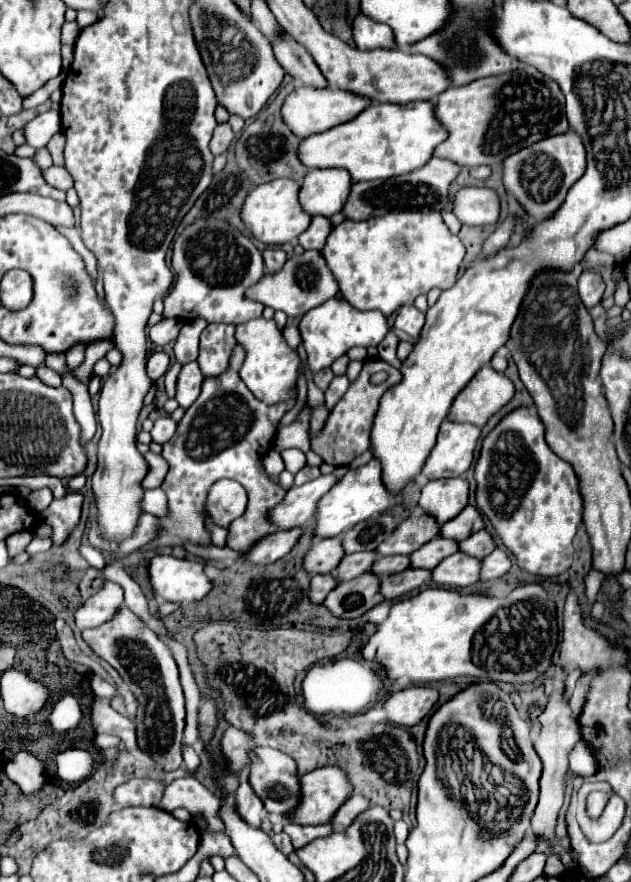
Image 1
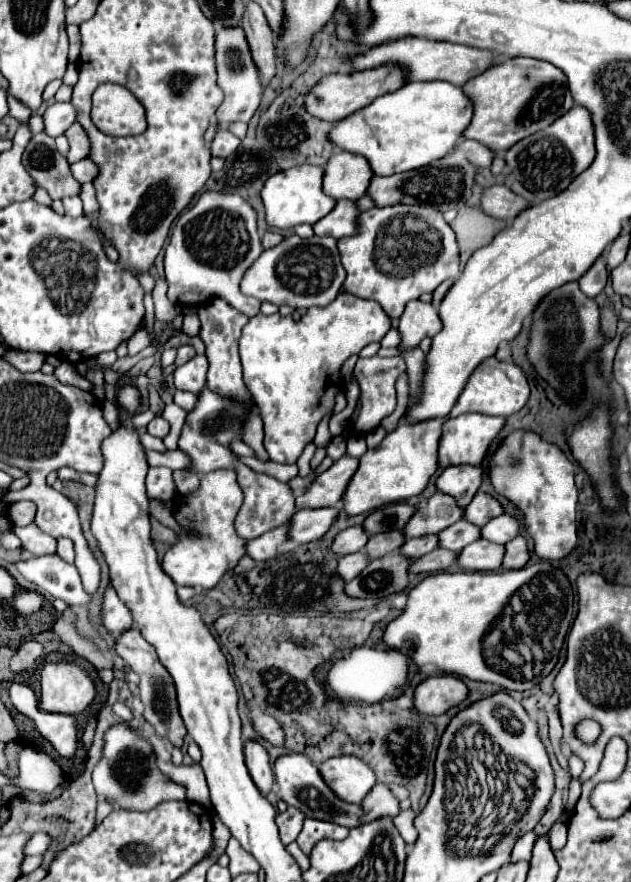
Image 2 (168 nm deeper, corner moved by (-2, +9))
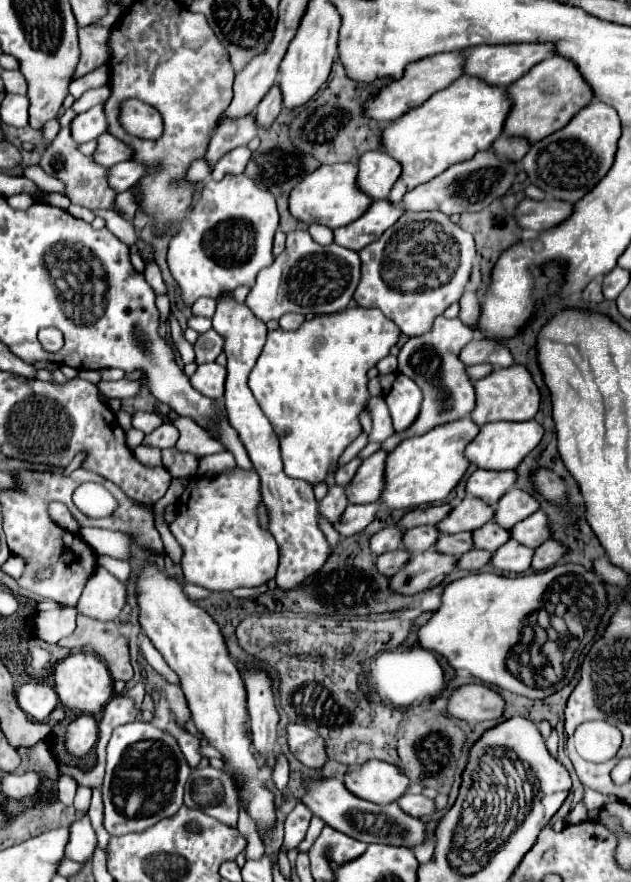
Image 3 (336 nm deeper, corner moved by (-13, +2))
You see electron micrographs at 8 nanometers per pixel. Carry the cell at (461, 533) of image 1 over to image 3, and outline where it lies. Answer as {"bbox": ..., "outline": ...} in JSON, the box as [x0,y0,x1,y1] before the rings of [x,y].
{"bbox":[494,489,538,529],"outline":[[[510,489],[504,497],[500,497],[500,501],[496,503],[496,511],[494,511],[494,521],[500,527],[510,529],[514,523],[530,517],[534,511],[538,511],[538,501],[522,491],[522,489]]]}

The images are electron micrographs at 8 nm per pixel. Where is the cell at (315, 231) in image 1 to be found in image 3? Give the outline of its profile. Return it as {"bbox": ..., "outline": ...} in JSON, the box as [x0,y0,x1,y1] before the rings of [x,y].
{"bbox":[334,199,402,251],"outline":[[[386,199],[374,201],[362,217],[352,221],[350,225],[334,229],[334,243],[352,251],[360,251],[362,247],[378,239],[388,227],[392,227],[402,213],[402,207],[392,207]]]}

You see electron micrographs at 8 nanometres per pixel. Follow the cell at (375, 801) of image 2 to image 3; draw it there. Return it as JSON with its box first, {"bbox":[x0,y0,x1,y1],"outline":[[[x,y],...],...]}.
{"bbox":[398,793,434,819],"outline":[[[406,793],[402,795],[402,799],[398,799],[398,805],[402,807],[402,811],[406,811],[406,815],[414,815],[416,819],[422,819],[434,811],[434,801],[424,795]]]}

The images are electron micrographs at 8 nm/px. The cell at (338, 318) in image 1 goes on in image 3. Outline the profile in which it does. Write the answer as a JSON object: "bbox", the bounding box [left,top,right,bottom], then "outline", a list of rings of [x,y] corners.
{"bbox":[250,307,400,483],"outline":[[[350,307],[338,315],[316,315],[294,331],[274,329],[268,333],[266,345],[250,373],[250,389],[280,437],[286,475],[318,483],[326,479],[330,467],[338,467],[338,457],[362,431],[358,415],[370,399],[366,371],[390,353],[390,347],[398,343],[398,337],[400,331],[396,323],[386,319],[382,311],[362,307]]]}

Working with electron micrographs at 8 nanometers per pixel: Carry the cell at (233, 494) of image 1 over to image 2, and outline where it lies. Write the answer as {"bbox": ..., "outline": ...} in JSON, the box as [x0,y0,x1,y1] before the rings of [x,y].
{"bbox":[163,468,247,590],"outline":[[[235,468],[213,470],[199,480],[199,488],[187,496],[177,494],[173,500],[173,516],[179,526],[191,534],[177,534],[177,542],[163,558],[163,570],[177,586],[193,586],[197,590],[215,588],[227,570],[233,570],[247,554],[241,536],[235,532],[235,516],[241,508],[243,492],[237,484]]]}

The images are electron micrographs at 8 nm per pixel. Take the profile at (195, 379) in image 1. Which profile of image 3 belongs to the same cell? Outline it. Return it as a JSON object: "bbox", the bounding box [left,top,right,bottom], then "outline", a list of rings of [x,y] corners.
{"bbox":[190,363,226,399],"outline":[[[204,363],[198,365],[196,373],[190,377],[190,383],[196,387],[196,391],[202,391],[202,395],[210,399],[222,399],[224,379],[226,379],[226,367],[218,363]]]}

